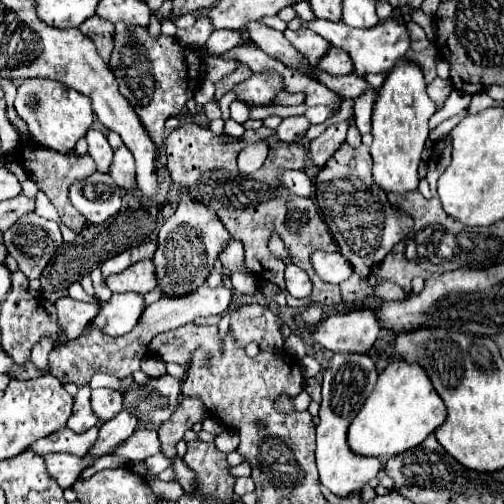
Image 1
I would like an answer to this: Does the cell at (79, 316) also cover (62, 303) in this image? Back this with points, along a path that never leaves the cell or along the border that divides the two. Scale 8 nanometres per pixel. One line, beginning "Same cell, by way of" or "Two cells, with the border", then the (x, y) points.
Same cell, by way of (70, 313)

